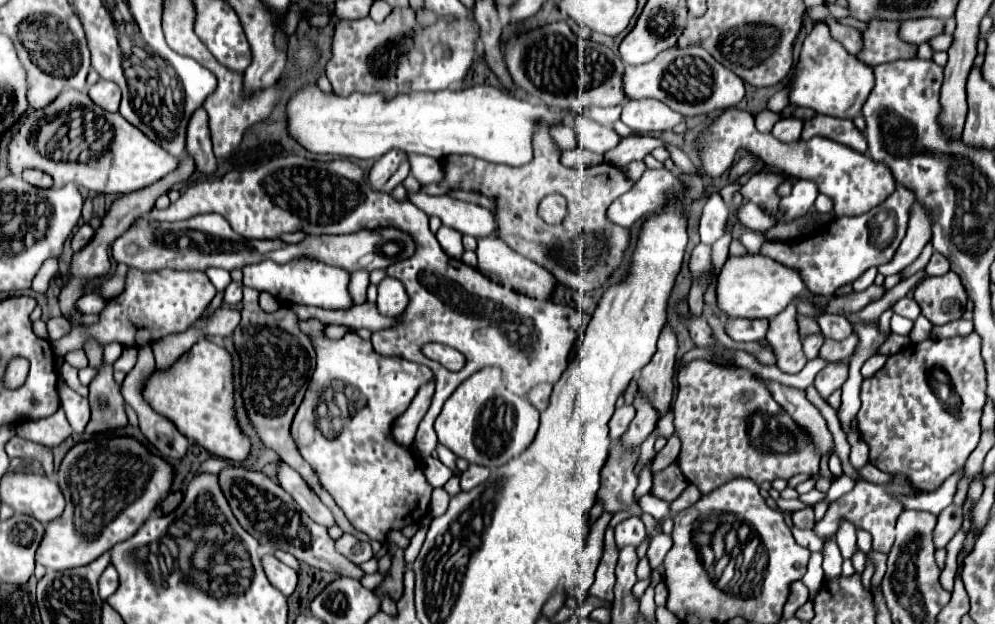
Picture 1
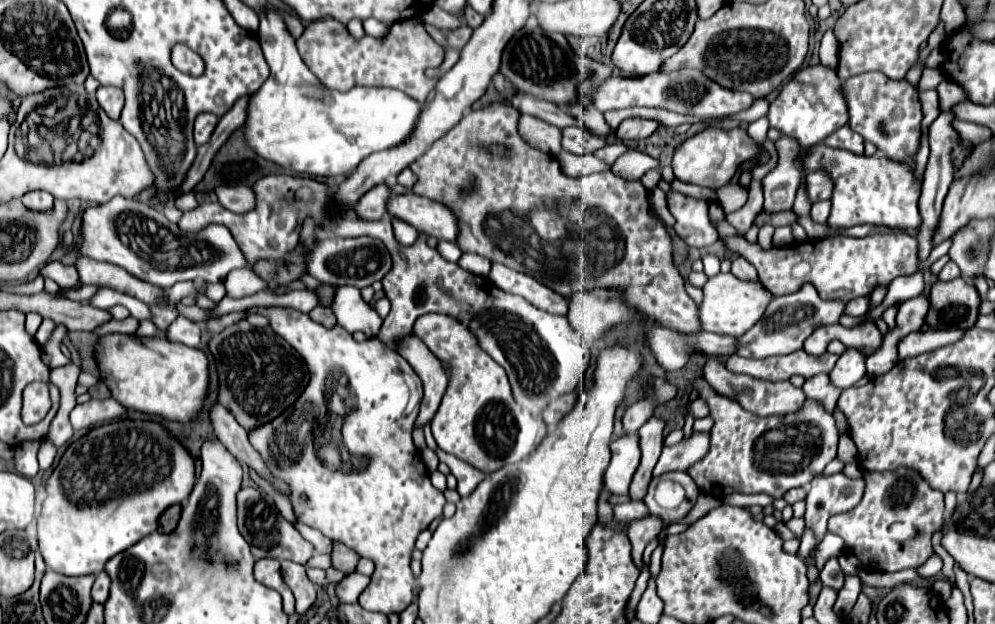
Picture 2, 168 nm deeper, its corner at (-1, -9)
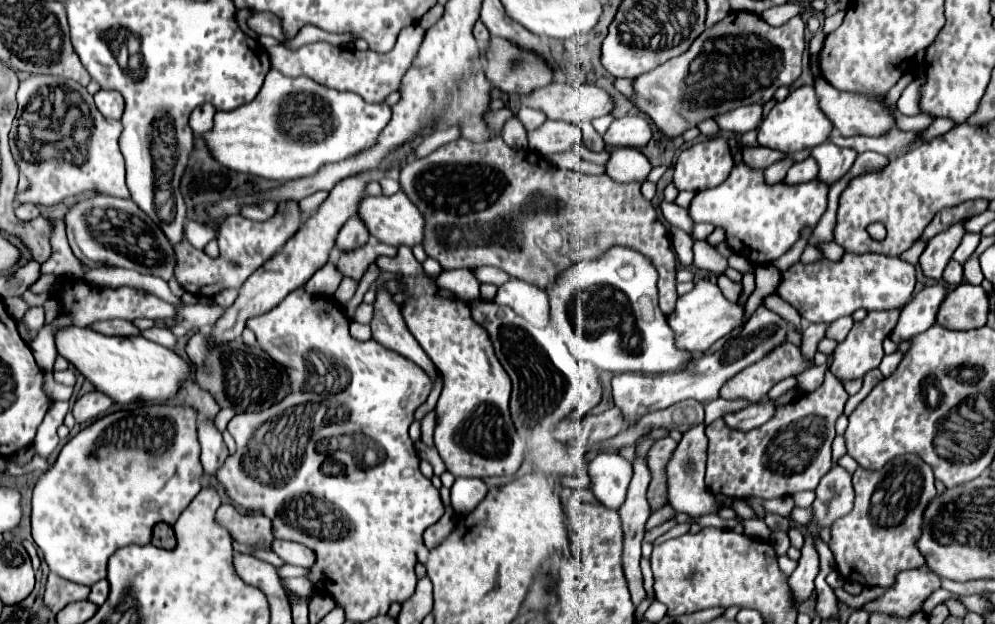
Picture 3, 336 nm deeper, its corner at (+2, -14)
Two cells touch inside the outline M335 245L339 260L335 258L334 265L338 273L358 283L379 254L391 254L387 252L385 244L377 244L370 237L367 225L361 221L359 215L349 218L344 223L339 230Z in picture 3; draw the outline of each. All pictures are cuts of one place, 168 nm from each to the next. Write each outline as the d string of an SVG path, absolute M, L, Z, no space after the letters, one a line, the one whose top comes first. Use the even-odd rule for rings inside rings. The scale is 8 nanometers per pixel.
M359 215L349 218L344 223L335 241L335 250L354 250L371 241L369 230L365 222L361 221Z
M371 239L367 244L354 250L337 251L336 256L339 255L339 260L335 258L334 265L342 277L352 278L359 283L379 254L391 254L391 252L387 252L385 244L377 244Z

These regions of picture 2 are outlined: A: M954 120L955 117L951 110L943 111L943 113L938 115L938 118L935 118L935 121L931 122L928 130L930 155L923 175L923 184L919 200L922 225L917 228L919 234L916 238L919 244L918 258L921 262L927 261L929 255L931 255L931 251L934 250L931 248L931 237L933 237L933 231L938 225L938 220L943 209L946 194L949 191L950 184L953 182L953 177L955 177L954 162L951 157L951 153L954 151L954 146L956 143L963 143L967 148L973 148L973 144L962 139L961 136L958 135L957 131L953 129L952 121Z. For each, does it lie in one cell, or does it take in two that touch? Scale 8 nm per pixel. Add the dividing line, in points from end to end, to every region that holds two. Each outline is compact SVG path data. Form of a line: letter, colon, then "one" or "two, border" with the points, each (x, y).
A: one

